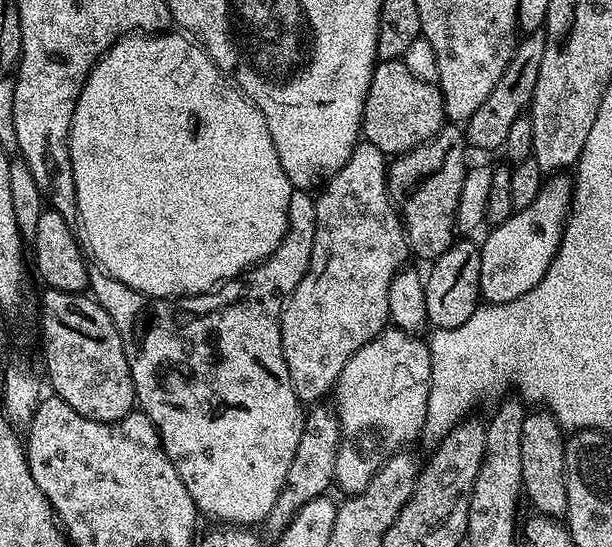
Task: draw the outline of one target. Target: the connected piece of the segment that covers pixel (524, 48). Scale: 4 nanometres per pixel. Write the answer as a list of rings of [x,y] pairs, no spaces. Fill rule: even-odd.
[[[537,31],[526,33],[516,43],[509,66],[505,66],[505,74],[501,74],[501,78],[497,78],[497,86],[493,86],[493,94],[489,94],[489,98],[481,102],[477,114],[465,122],[465,139],[472,149],[480,148],[483,152],[502,149],[513,122],[530,109],[537,74],[541,70],[541,58],[545,58],[546,41],[546,35]]]

